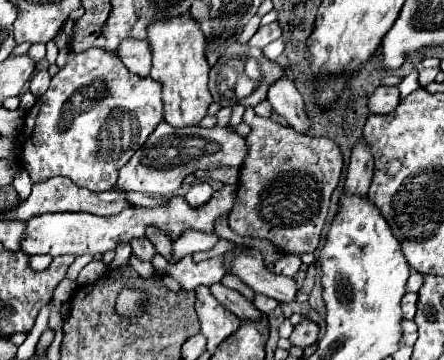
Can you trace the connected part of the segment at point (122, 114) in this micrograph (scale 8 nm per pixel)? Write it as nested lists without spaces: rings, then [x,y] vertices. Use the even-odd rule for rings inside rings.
[[[88,49],[68,57],[64,69],[52,77],[50,89],[38,97],[36,105],[26,113],[24,131],[20,135],[22,143],[22,167],[28,171],[34,183],[44,181],[54,175],[70,177],[78,187],[102,191],[116,185],[118,169],[136,153],[148,135],[164,117],[162,103],[162,83],[152,81],[152,77],[140,77],[130,73],[122,61],[106,49]]]

